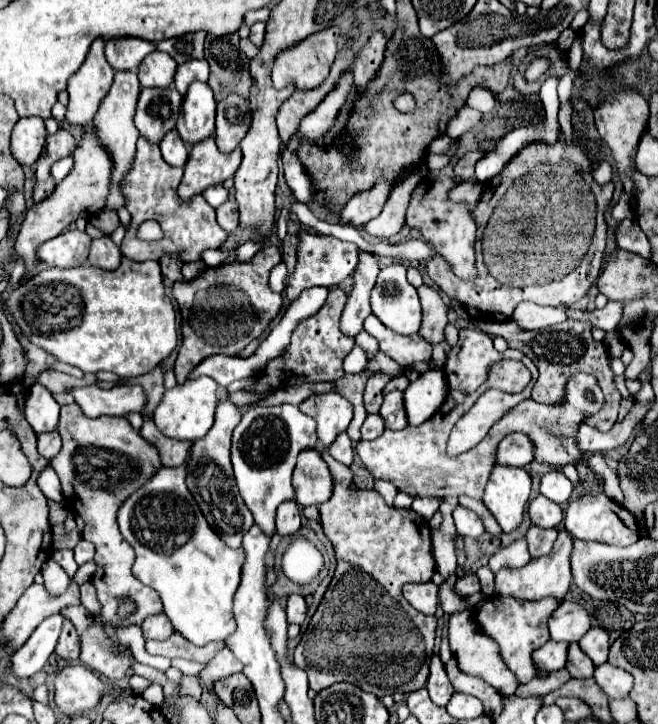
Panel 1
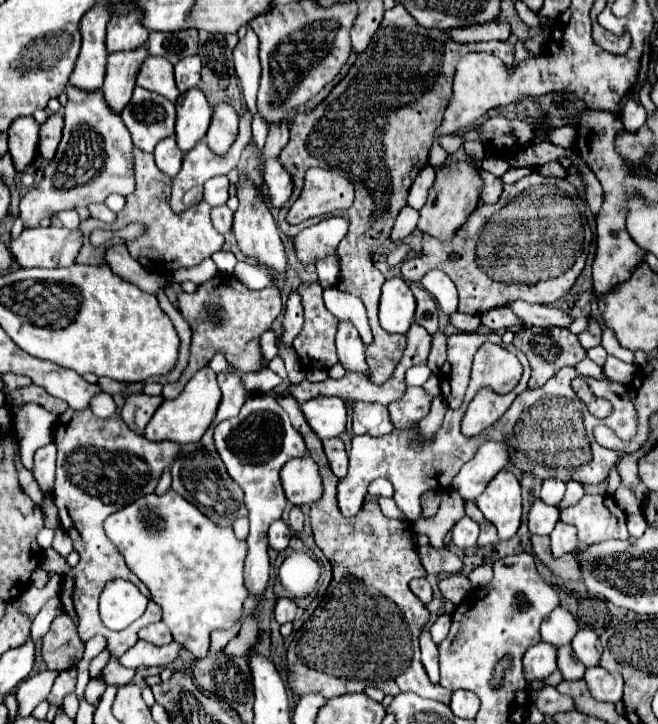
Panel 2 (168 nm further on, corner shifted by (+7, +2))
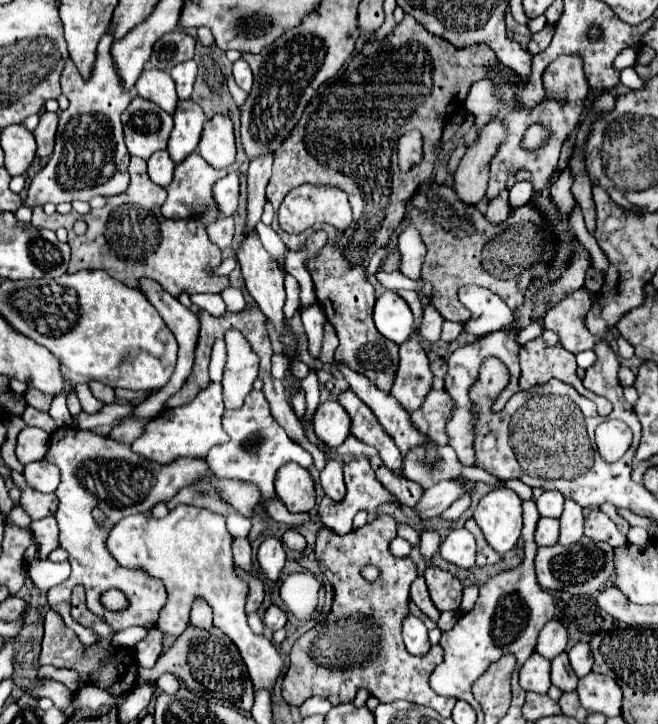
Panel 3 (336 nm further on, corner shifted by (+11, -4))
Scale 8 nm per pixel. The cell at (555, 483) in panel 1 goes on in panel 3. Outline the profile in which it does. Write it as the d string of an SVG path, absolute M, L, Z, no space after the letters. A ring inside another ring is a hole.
M543 491L537 499L537 509L541 517L559 517L563 513L565 497L557 491Z

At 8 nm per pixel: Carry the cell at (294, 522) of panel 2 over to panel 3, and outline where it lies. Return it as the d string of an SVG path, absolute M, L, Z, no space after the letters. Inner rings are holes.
M287 529L285 535L281 537L281 541L283 541L289 549L297 549L297 551L301 551L301 549L305 547L305 539L303 539L303 535L301 535L297 529Z

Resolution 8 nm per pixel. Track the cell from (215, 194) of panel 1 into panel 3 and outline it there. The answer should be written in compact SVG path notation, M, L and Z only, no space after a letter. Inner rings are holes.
M229 171L227 177L223 177L215 183L213 193L217 199L219 211L227 217L233 215L237 209L237 203L239 203L239 175L235 171Z

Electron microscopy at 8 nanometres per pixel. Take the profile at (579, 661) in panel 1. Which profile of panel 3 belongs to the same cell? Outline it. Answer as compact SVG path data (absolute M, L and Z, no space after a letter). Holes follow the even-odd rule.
M561 653L551 661L551 683L555 687L559 687L561 691L575 691L577 675L573 673L573 669L569 665L567 653Z

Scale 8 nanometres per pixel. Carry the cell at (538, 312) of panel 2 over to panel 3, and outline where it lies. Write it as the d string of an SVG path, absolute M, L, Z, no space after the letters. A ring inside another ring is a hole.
M465 285L459 289L459 301L471 311L469 321L463 323L463 333L481 337L497 329L513 325L513 309L509 309L499 295L479 285Z

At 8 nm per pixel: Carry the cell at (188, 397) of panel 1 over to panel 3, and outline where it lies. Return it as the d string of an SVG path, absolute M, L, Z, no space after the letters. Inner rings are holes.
M211 383L191 403L175 409L163 409L157 417L153 417L143 427L141 437L137 437L131 443L131 451L139 453L149 461L157 461L161 465L173 463L179 457L205 457L211 447L227 443L229 439L229 435L221 427L223 411L225 411L223 387L221 383Z

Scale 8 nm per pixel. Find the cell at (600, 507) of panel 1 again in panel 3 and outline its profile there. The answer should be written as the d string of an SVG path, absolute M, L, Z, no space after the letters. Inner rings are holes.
M599 509L591 511L585 517L585 535L591 539L597 539L597 541L605 541L611 547L621 547L627 543L627 539L619 533L615 523L605 513L601 513Z

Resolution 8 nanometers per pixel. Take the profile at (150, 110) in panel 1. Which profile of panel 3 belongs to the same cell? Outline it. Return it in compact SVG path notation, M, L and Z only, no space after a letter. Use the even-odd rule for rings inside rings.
M135 97L129 109L123 111L125 145L131 155L149 159L155 151L167 147L169 133L173 129L173 117L159 105Z

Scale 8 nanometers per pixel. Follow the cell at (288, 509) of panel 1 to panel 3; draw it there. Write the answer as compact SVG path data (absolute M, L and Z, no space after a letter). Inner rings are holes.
M267 537L257 551L257 563L259 563L259 571L269 579L269 581L277 581L279 573L285 565L285 549L283 543L275 537Z

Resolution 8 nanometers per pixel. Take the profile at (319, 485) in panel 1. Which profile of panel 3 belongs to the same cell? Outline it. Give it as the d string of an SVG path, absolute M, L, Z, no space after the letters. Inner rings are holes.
M287 463L277 471L275 493L291 513L307 513L315 507L313 477L297 463Z

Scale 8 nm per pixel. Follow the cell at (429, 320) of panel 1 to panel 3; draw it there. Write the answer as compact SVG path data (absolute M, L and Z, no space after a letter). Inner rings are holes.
M405 341L399 347L399 357L399 371L391 395L413 413L421 407L427 393L431 391L433 373L429 369L429 359L417 341Z

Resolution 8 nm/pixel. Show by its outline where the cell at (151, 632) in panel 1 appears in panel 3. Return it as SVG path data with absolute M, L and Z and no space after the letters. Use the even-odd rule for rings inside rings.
M151 629L151 633L135 647L135 659L141 667L151 669L163 651L163 633Z

